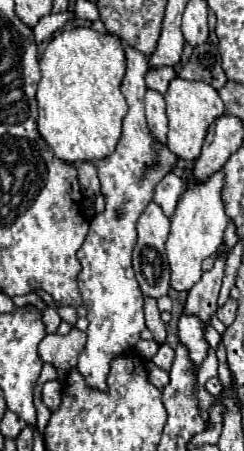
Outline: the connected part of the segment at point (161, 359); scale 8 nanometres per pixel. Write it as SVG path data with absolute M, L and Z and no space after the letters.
M162 344L162 346L158 348L158 352L156 352L156 356L152 358L152 362L154 362L158 368L166 370L166 372L170 370L172 360L174 360L174 350L172 350L168 344Z

